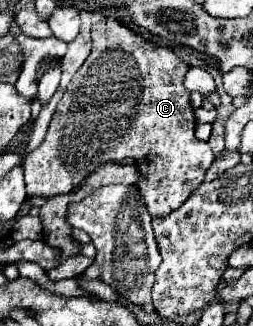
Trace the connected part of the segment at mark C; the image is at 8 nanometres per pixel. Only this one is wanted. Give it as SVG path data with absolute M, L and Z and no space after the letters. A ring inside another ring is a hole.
M103 17L99 23L93 25L91 29L91 39L93 39L93 49L91 49L91 55L87 57L87 61L77 69L75 77L71 79L63 99L59 101L57 109L55 109L55 115L49 123L49 129L47 129L47 135L43 139L43 143L33 149L27 159L23 161L23 169L25 169L25 185L27 185L27 195L29 197L43 197L43 199L49 199L49 197L55 197L55 195L61 195L61 193L69 193L73 191L87 175L91 175L97 167L101 167L101 163L109 163L109 161L115 161L115 163L123 163L125 159L133 159L135 161L135 167L137 167L137 187L139 191L145 195L145 205L149 207L149 213L153 217L157 215L167 215L169 211L181 207L181 203L191 195L193 189L197 189L201 183L203 183L203 177L205 177L205 171L209 169L211 161L215 159L211 147L205 143L205 141L199 141L195 137L195 117L193 117L193 107L191 107L191 101L189 101L189 91L183 87L183 77L185 77L185 71L189 69L189 65L185 61L181 61L171 49L167 47L157 47L153 45L151 41L143 39L141 35L133 33L129 27L123 27L119 21L115 21L113 17Z

